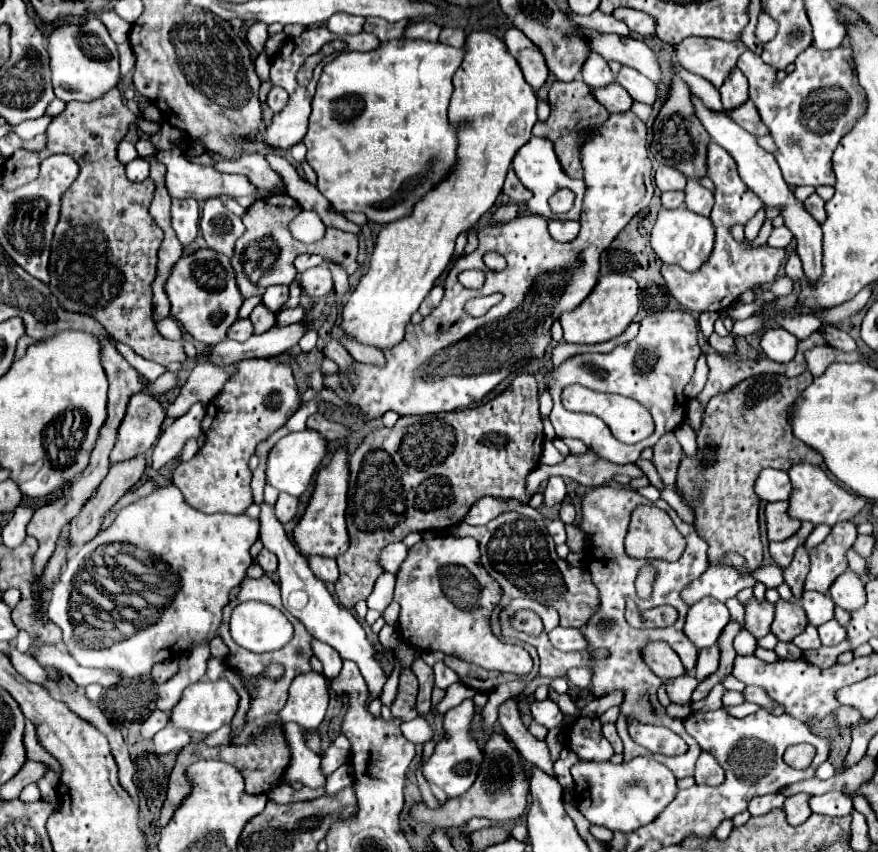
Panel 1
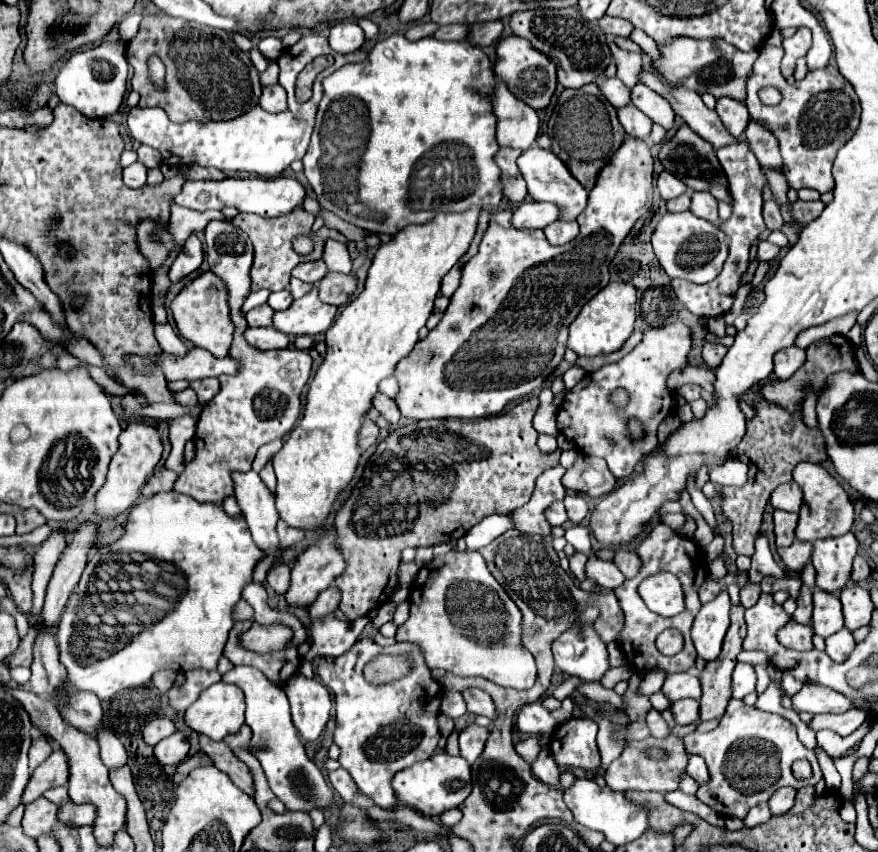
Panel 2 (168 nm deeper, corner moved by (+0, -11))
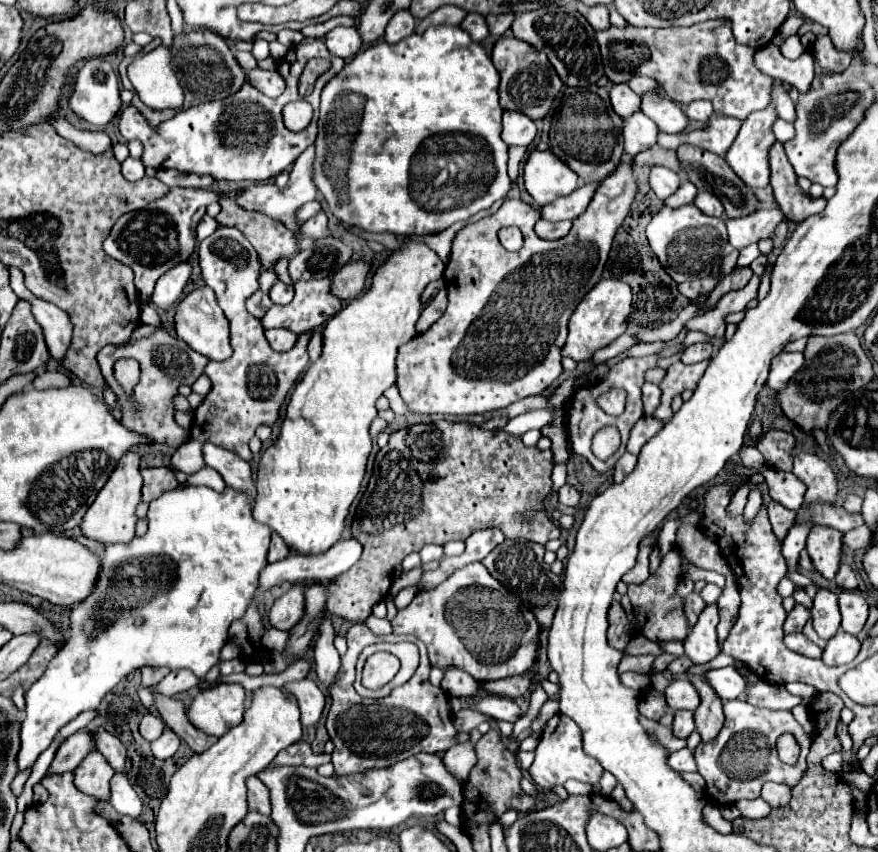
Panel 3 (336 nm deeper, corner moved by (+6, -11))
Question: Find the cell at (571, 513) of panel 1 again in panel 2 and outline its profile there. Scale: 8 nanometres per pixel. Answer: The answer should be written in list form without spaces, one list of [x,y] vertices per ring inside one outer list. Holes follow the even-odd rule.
[[[564,497],[564,505],[566,505],[566,513],[568,513],[568,521],[572,521],[574,525],[582,523],[582,519],[588,515],[588,505],[582,497]]]

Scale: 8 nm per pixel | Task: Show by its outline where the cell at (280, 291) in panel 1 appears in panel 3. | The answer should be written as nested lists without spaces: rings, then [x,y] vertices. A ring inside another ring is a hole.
[[[278,281],[278,283],[270,289],[270,299],[272,299],[274,303],[278,303],[278,305],[290,303],[292,297],[294,297],[294,287],[292,287],[292,285],[286,285],[286,283],[282,283],[282,281]]]

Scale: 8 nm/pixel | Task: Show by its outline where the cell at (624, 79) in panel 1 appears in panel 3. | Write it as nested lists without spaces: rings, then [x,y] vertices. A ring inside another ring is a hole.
[[[648,93],[642,97],[642,113],[648,115],[662,133],[682,133],[690,119],[684,109],[670,97],[658,93]]]

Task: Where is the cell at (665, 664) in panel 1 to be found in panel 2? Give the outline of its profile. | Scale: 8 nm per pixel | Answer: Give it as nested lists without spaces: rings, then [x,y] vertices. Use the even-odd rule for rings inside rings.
[[[688,671],[688,673],[668,673],[664,679],[664,687],[662,693],[670,699],[670,701],[678,701],[678,699],[700,699],[702,691],[698,685],[698,677],[696,673]]]

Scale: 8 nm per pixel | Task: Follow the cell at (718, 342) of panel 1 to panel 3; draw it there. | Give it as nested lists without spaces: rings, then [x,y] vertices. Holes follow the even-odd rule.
[[[694,343],[682,351],[680,361],[682,363],[700,363],[704,359],[710,359],[714,347],[710,343]]]

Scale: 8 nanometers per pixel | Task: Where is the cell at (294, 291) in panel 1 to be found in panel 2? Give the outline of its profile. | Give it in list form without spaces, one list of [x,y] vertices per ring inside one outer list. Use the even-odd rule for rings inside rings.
[[[292,279],[288,289],[290,289],[290,293],[292,293],[294,299],[300,299],[300,297],[306,295],[306,291],[312,289],[312,285],[310,285],[310,283],[304,283],[304,281],[298,281],[298,279]]]

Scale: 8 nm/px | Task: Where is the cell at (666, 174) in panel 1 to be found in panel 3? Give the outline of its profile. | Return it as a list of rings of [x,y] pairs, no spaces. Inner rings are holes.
[[[652,167],[650,187],[658,195],[658,199],[666,201],[680,187],[680,175],[668,167]]]

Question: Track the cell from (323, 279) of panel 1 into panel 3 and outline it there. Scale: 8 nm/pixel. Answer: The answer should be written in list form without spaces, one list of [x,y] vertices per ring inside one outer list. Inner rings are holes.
[[[352,261],[352,263],[344,265],[332,279],[332,293],[344,301],[356,299],[366,285],[370,267],[372,265],[366,261]]]

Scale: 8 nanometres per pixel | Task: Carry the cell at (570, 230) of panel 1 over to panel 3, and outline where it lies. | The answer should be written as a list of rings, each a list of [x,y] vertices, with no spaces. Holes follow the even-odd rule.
[[[540,219],[536,223],[536,235],[540,239],[562,239],[572,227],[572,221],[558,221],[558,223],[552,223],[552,221],[546,221],[546,219]]]

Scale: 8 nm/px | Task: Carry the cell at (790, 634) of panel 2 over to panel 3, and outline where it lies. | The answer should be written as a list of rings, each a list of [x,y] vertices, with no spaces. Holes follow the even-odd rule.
[[[792,633],[792,635],[786,635],[784,637],[784,643],[788,649],[796,651],[796,653],[802,653],[806,657],[822,657],[822,649],[818,645],[814,645],[810,639],[806,639],[802,633]]]

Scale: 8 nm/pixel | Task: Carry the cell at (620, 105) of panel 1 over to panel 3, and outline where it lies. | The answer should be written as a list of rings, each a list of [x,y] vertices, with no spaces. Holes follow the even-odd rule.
[[[638,111],[624,121],[622,133],[624,133],[624,153],[634,157],[636,153],[656,145],[658,127],[654,125],[652,119],[648,119],[644,113]]]

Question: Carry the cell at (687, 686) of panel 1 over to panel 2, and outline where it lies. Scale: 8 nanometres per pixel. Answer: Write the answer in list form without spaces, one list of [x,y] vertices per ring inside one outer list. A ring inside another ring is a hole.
[[[680,699],[670,707],[678,725],[688,725],[698,719],[698,701],[696,699]]]

